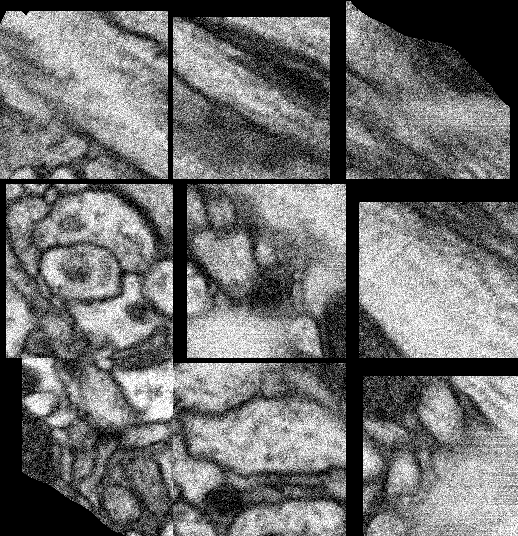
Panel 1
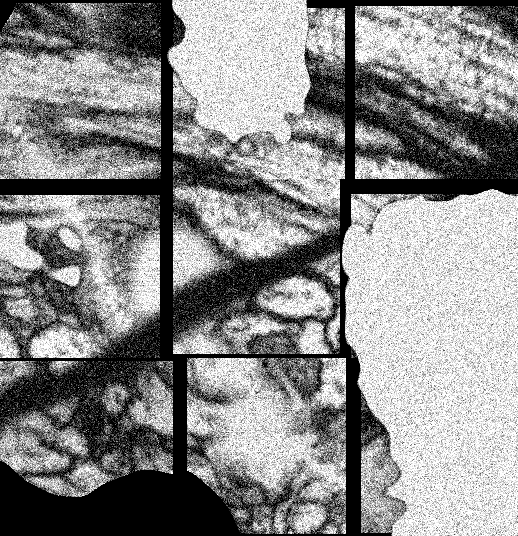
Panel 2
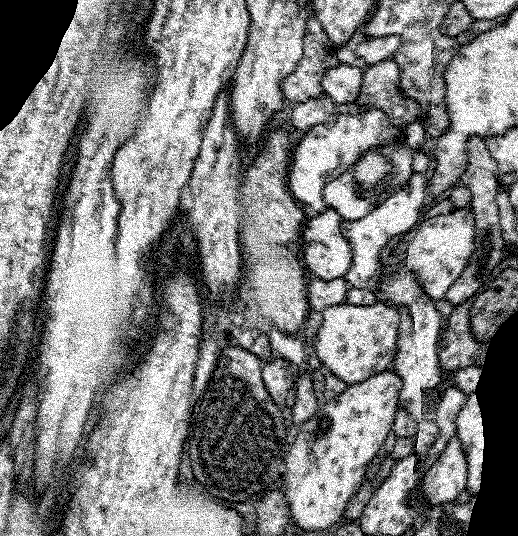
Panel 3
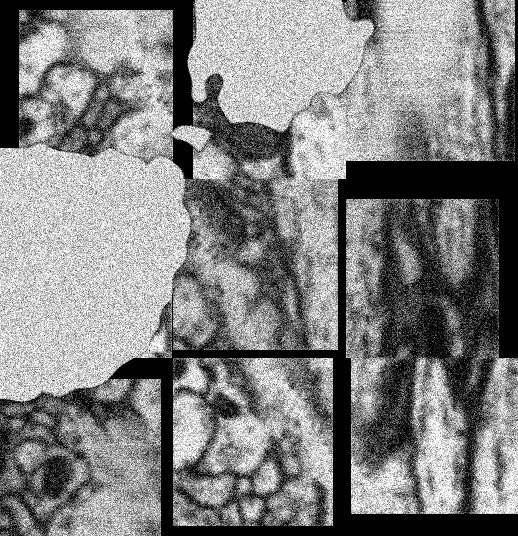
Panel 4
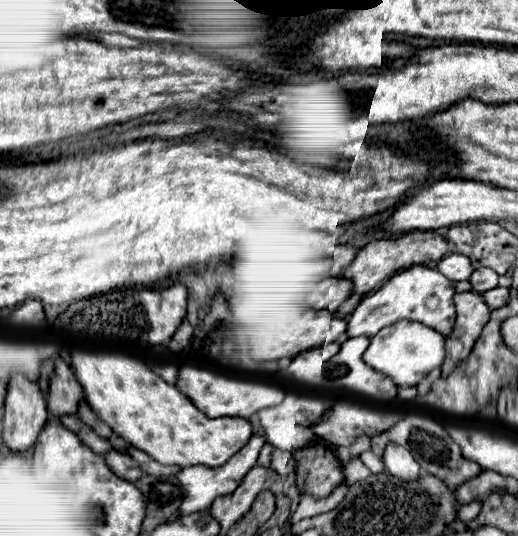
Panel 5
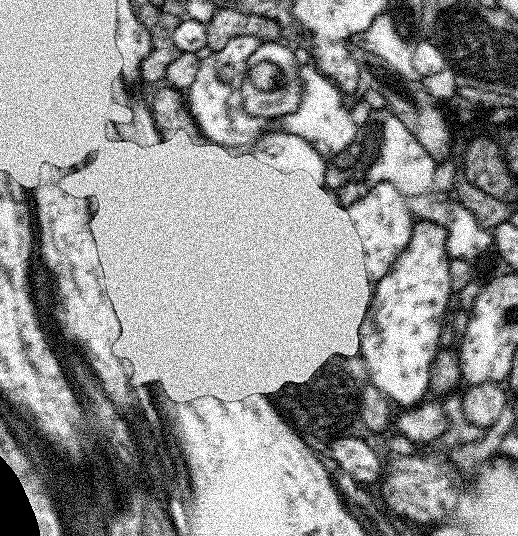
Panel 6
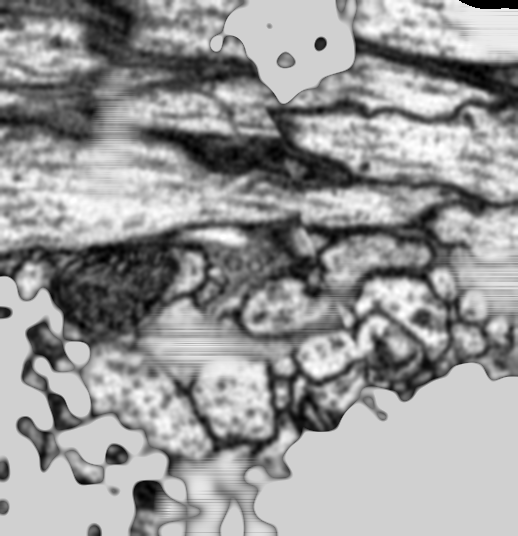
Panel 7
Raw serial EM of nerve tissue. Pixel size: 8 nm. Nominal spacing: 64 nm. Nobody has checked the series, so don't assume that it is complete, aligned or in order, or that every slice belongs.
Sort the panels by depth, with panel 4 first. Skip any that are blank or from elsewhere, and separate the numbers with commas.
4, 5, 1, 6, 7, 3, 2

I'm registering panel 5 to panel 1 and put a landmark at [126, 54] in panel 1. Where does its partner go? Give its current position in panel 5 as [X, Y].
[477, 125]

